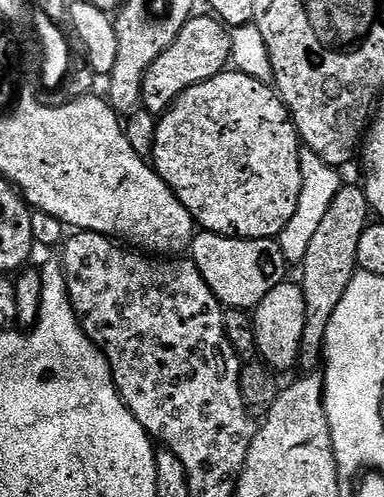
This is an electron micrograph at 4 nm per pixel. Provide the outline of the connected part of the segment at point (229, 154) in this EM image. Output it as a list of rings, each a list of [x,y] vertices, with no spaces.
[[[228,68],[223,73],[189,88],[172,104],[167,111],[156,121],[155,146],[152,148],[151,158],[157,173],[165,184],[185,204],[191,217],[204,231],[212,234],[225,234],[229,238],[274,238],[293,220],[293,212],[297,212],[297,200],[301,196],[301,143],[295,122],[287,110],[287,106],[280,100],[278,93],[268,83],[257,80],[253,76],[245,76],[241,71]]]

